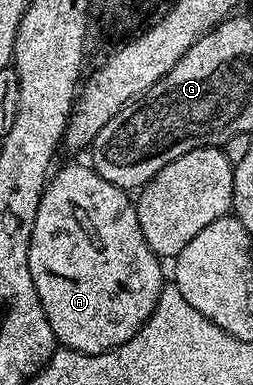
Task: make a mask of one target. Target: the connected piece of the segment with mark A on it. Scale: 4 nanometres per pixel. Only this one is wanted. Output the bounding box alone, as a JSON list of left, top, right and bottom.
[29,162,163,354]

